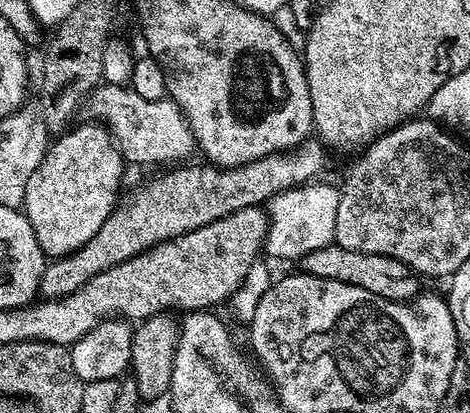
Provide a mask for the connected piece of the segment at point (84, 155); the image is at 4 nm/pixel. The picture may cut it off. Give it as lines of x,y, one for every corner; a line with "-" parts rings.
100,124
69,129
49,145
42,164
26,180
22,213
28,218
34,236
49,259
72,254
112,215
118,205
116,193
126,163
112,135

